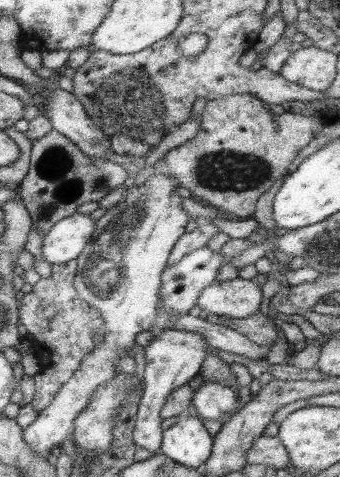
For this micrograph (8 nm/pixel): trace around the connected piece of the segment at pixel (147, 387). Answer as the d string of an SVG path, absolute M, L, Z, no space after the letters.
M165 330L161 334L155 334L153 342L145 346L145 370L141 374L143 382L143 394L137 404L137 416L135 416L135 428L133 428L133 442L141 448L147 448L149 452L161 452L161 438L163 432L159 430L159 424L163 422L159 418L163 400L175 390L183 388L187 382L191 382L207 356L207 344L205 340L195 334L195 330Z

